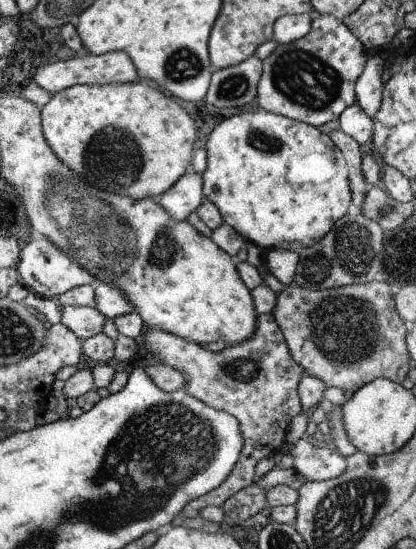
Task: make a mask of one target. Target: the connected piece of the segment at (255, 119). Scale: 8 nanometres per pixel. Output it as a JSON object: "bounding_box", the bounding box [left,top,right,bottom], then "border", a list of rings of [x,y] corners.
{"bounding_box":[202,108,352,253],"border":[[[260,108],[223,119],[205,145],[207,166],[202,172],[205,200],[217,206],[225,223],[264,251],[287,249],[298,253],[319,242],[337,220],[348,214],[352,198],[344,156],[331,137],[316,126]]]}

